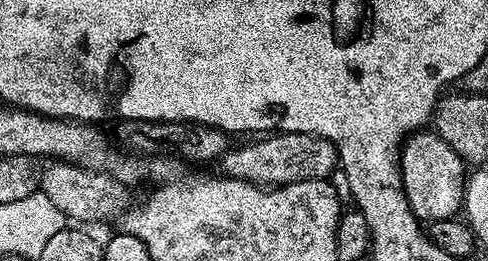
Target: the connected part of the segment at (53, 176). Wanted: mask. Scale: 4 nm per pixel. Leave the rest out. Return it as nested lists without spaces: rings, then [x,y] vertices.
[[[59,159],[49,160],[45,165],[48,166],[38,173],[39,192],[45,193],[69,222],[108,221],[111,217],[119,218],[128,212],[129,186],[112,174],[102,173],[99,169],[83,169],[80,165],[69,165]]]

